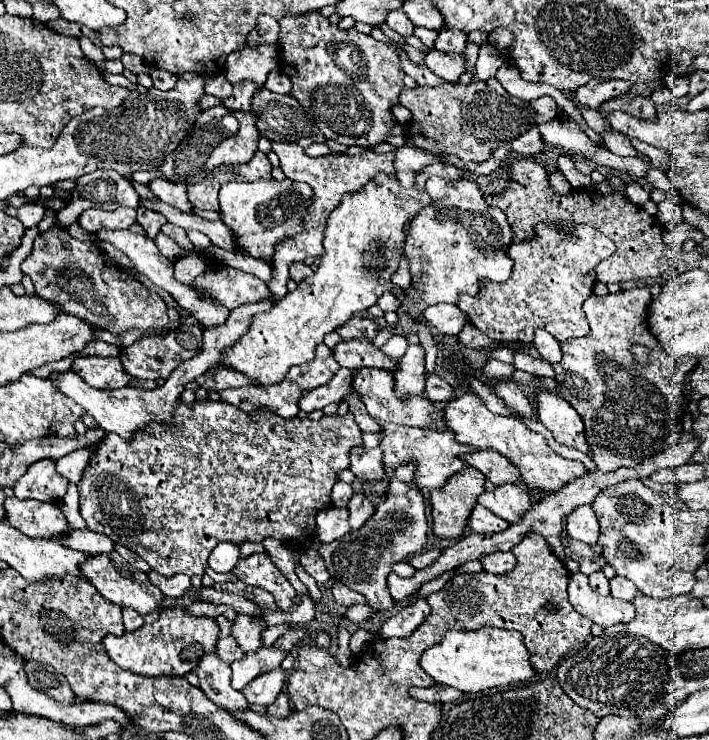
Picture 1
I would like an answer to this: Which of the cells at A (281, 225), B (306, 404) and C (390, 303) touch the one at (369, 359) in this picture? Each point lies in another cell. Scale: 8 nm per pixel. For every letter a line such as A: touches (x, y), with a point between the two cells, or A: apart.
A: apart
B: touches (347, 367)
C: apart

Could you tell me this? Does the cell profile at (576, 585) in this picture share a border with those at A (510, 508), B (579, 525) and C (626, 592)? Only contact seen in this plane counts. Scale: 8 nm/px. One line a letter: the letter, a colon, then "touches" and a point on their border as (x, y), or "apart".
A: apart
B: apart
C: touches (620, 598)

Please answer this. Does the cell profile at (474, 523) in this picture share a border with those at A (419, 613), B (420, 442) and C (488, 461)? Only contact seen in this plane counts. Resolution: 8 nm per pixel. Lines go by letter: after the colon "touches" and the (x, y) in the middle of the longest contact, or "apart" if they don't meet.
A: apart
B: apart
C: apart

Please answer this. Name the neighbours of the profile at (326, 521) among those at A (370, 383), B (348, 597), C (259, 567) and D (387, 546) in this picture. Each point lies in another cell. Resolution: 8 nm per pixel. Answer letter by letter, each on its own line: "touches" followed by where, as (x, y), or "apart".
A: apart
B: apart
C: apart
D: touches (330, 541)

